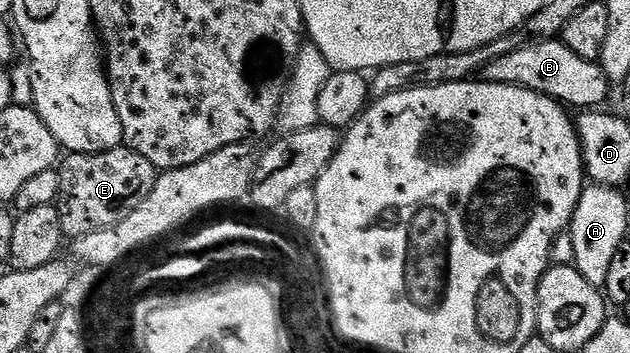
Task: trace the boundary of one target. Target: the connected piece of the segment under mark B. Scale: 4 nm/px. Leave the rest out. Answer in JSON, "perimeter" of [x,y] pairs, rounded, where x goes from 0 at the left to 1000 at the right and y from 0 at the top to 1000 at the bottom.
{"perimeter":[[[859,110],[854,122],[832,119],[821,139],[814,139],[814,150],[802,150],[802,161],[776,173],[776,184],[767,190],[763,212],[775,235],[846,252],[906,309],[956,306],[963,266],[973,258],[971,238],[963,232],[957,193],[949,176],[916,161],[916,150],[910,150],[910,139],[903,139],[887,110]]]}

